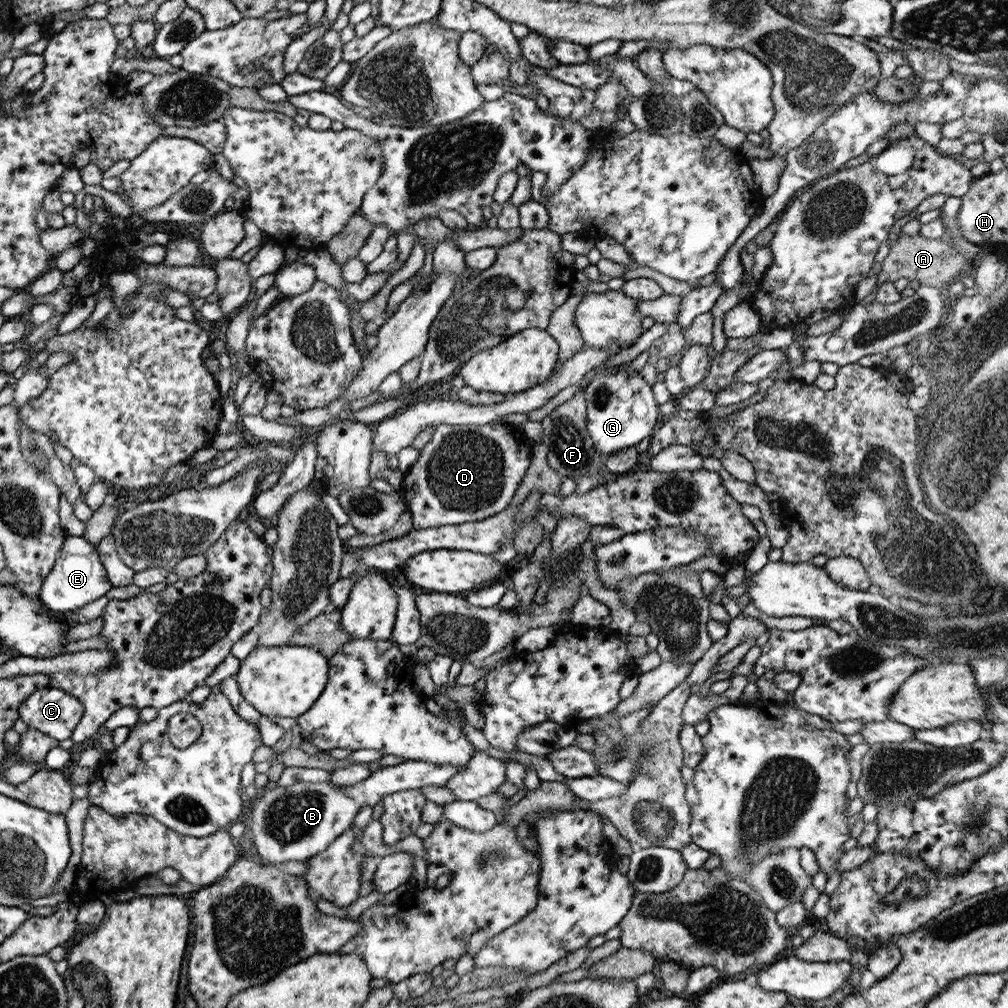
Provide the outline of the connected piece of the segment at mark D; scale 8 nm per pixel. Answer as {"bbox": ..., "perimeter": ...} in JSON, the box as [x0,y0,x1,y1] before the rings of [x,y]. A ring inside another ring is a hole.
{"bbox":[399,420,533,530],"perimeter":[[[500,420],[481,426],[465,424],[440,424],[439,426],[436,426],[429,442],[418,452],[415,462],[410,466],[407,472],[401,475],[402,480],[399,492],[401,492],[401,499],[403,499],[403,503],[405,503],[405,507],[407,507],[407,510],[411,515],[411,525],[413,526],[413,530],[475,522],[495,515],[500,511],[504,511],[505,508],[514,502],[515,490],[517,490],[520,480],[523,480],[523,475],[529,466],[532,448],[533,443],[531,443],[531,440],[523,433],[523,431],[519,431],[518,426],[513,427],[511,425],[506,425]]]}

